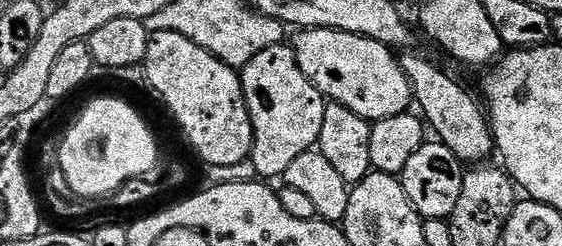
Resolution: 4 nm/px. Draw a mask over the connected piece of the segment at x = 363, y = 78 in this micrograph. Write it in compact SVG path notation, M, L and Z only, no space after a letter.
M330 27L305 29L298 35L301 36L295 41L292 40L291 46L299 61L299 69L303 69L303 73L319 88L326 100L343 105L359 113L359 117L370 121L403 115L410 110L414 102L413 90L409 78L403 73L400 58L390 48L384 47L374 39L346 31L336 31Z

